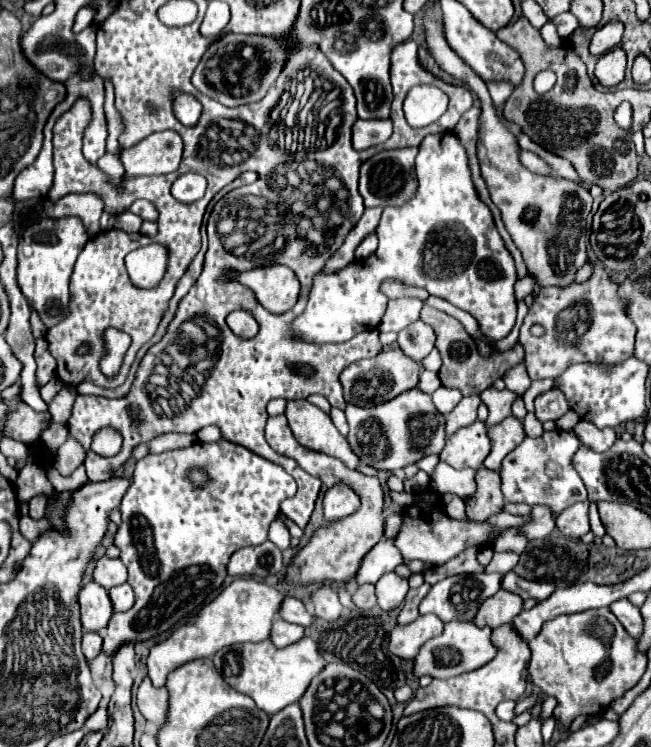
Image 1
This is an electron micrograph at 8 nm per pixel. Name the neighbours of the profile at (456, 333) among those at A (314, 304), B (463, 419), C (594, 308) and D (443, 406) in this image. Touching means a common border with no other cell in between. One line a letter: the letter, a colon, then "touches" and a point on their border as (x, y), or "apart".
A: touches (476, 345)
B: touches (471, 395)
C: touches (523, 351)
D: touches (453, 387)

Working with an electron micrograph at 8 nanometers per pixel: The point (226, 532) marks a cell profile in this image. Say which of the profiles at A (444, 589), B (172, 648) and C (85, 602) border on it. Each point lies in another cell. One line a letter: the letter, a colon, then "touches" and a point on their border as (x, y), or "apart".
A: apart
B: touches (174, 625)
C: touches (108, 621)

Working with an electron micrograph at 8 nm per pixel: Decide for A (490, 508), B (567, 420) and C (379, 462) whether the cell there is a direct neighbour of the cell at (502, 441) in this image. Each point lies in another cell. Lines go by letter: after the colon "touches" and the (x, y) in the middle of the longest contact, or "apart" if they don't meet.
A: touches (490, 469)
B: apart
C: apart

